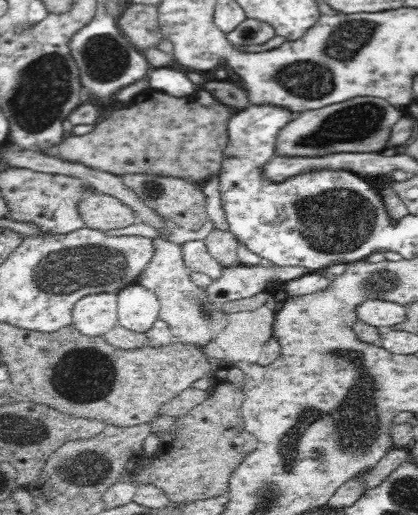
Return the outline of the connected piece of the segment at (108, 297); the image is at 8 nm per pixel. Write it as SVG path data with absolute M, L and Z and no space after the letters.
M116 293L91 294L80 298L72 310L72 326L88 337L103 336L118 322Z

